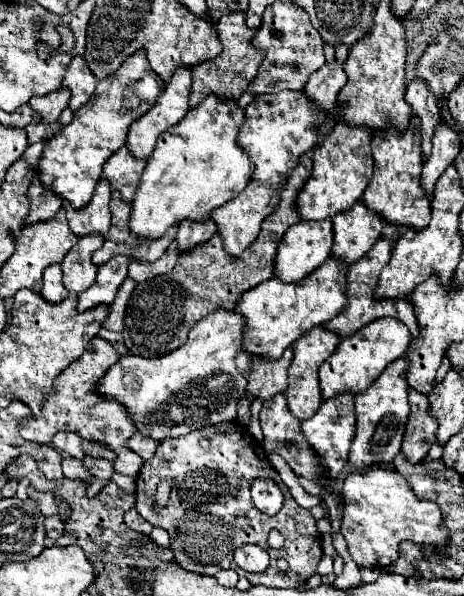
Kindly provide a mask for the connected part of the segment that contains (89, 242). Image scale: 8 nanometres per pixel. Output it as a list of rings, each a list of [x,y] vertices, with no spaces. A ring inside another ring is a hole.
[[[87,235],[81,237],[76,242],[76,246],[68,252],[68,256],[62,262],[62,268],[64,268],[64,286],[70,292],[80,294],[82,290],[86,290],[94,284],[98,266],[92,264],[92,252],[99,249],[103,243],[102,235]]]

